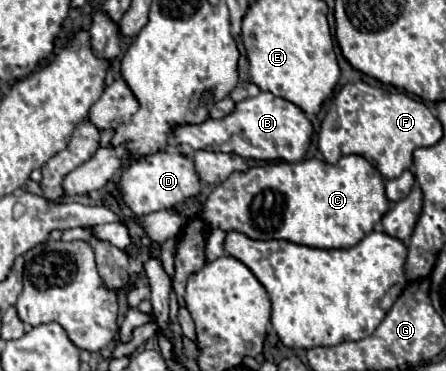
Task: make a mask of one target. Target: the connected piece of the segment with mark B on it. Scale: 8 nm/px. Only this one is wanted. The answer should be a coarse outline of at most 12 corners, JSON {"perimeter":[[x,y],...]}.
{"perimeter":[[270,92],[172,138],[252,160],[304,160],[304,112]]}

